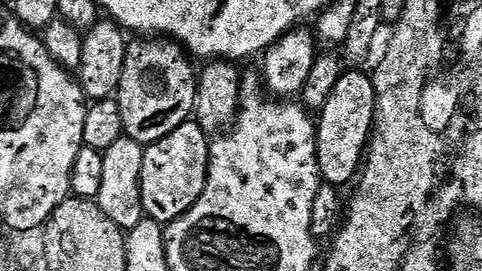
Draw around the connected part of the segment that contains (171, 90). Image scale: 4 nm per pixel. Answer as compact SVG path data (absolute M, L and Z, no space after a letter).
M136 38L129 43L122 82L114 97L122 110L124 135L147 146L174 134L178 126L193 119L192 111L198 108L198 68L192 63L193 57L184 45L171 38Z

